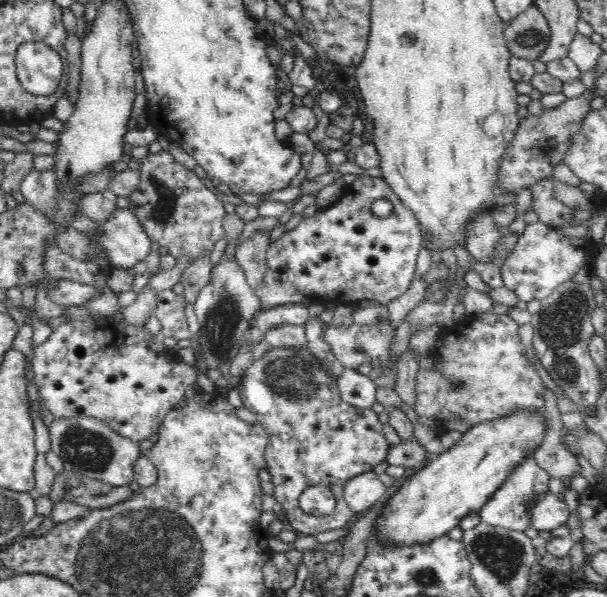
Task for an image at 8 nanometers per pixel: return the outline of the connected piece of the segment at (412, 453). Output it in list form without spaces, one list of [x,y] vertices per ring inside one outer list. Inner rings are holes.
[[[416,438],[391,446],[388,450],[386,461],[392,466],[405,466],[409,471],[408,475],[422,470],[428,464],[432,456],[428,450]]]

